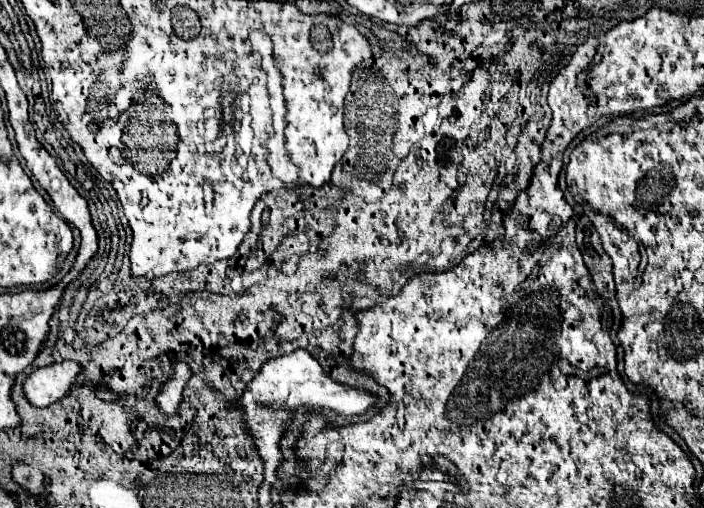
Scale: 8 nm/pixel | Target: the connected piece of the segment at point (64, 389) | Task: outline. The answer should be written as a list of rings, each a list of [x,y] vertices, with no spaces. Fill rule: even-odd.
[[[56,361],[48,367],[34,369],[22,383],[24,397],[34,407],[48,407],[68,393],[78,371],[80,365],[74,361]]]

